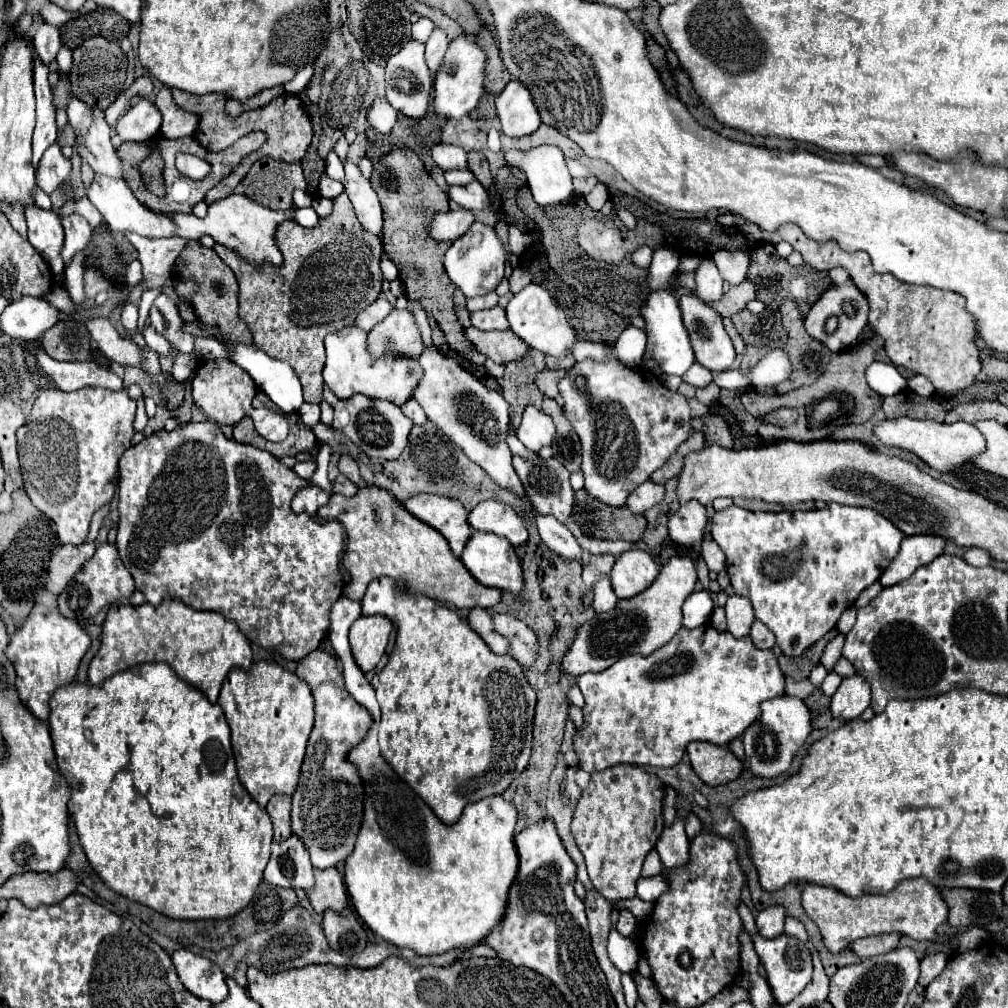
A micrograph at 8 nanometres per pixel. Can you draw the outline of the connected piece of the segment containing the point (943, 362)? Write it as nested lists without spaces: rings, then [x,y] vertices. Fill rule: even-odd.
[[[784,226],[778,232],[764,232],[764,242],[776,244],[778,240],[790,242],[792,248],[798,250],[804,262],[808,262],[814,270],[830,270],[830,266],[842,266],[848,270],[856,288],[866,294],[870,306],[870,326],[886,340],[886,354],[896,366],[904,366],[926,376],[936,390],[948,394],[974,384],[978,372],[982,370],[982,360],[976,346],[976,320],[966,312],[962,294],[932,286],[904,284],[892,274],[878,274],[874,272],[866,252],[846,254],[844,250],[838,250],[834,242],[818,244],[802,234],[798,226]]]

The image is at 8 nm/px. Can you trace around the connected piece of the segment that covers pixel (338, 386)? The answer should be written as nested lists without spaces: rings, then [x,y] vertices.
[[[348,326],[328,334],[324,338],[324,346],[326,346],[324,382],[340,400],[352,398],[354,394],[360,392],[368,398],[382,398],[382,400],[390,400],[396,406],[402,406],[412,398],[412,392],[422,378],[420,364],[410,356],[404,354],[394,356],[392,352],[386,352],[382,356],[372,356],[368,352],[368,332],[356,326]]]

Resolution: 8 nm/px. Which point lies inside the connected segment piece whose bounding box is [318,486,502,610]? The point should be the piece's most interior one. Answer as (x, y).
(397, 545)

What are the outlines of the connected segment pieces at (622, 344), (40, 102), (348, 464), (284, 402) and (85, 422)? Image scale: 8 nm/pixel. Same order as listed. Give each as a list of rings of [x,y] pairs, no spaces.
[[[628,326],[614,344],[618,358],[628,366],[640,366],[646,348],[646,334],[636,326]]]
[[[38,56],[34,62],[34,92],[36,92],[36,128],[34,128],[34,142],[32,142],[32,148],[34,148],[32,166],[34,166],[34,170],[38,170],[44,150],[56,142],[56,114],[54,114],[54,102],[52,102],[54,96],[52,96],[52,90],[48,84],[48,68],[42,66],[42,62],[38,62]]]
[[[340,456],[340,462],[338,462],[338,468],[340,468],[340,472],[346,476],[346,478],[350,478],[352,482],[360,482],[360,474],[358,474],[358,464],[354,462],[354,458],[352,456]]]
[[[178,304],[178,314],[180,314],[180,318],[182,318],[184,324],[194,324],[194,326],[200,328],[202,332],[206,332],[210,338],[218,340],[218,342],[226,348],[230,362],[234,362],[236,366],[240,366],[242,370],[246,370],[246,372],[252,376],[252,380],[256,382],[256,386],[258,386],[262,392],[266,392],[266,396],[268,396],[282,412],[290,414],[290,412],[296,412],[296,410],[302,406],[304,400],[302,400],[302,386],[300,386],[300,380],[298,380],[296,372],[294,372],[286,362],[270,358],[270,356],[264,354],[264,350],[260,350],[254,342],[252,342],[252,344],[230,342],[230,340],[222,334],[222,330],[220,330],[218,326],[208,326],[208,324],[204,324],[204,322],[196,316],[196,312],[194,312],[192,308],[188,308],[186,304]]]
[[[50,388],[38,394],[30,418],[16,434],[18,456],[24,490],[32,504],[54,520],[60,544],[84,544],[94,512],[112,500],[118,460],[134,436],[134,414],[136,402],[126,390],[82,388],[66,394]]]

